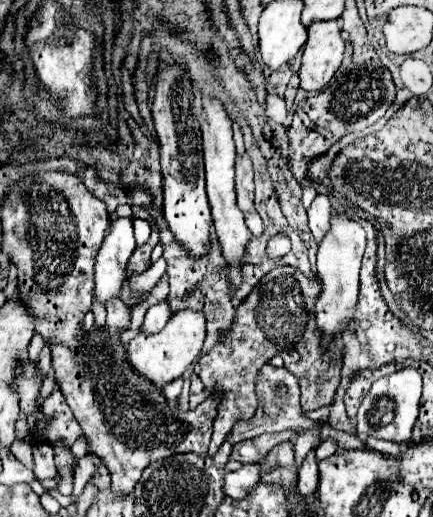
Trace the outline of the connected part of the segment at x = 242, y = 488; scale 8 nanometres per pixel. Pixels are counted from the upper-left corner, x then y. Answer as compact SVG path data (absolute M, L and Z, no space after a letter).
M254 463L254 465L244 465L234 473L226 473L226 483L224 483L226 495L232 499L246 497L256 485L262 483L262 475L268 471L270 471L268 467L260 467Z

